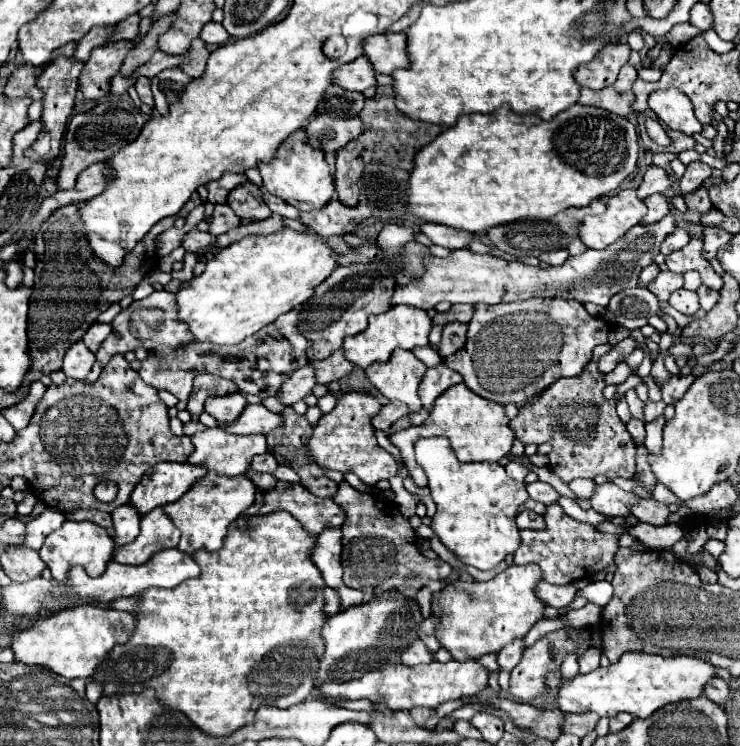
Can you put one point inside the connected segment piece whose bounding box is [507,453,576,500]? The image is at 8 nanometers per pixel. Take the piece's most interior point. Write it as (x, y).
(544, 474)

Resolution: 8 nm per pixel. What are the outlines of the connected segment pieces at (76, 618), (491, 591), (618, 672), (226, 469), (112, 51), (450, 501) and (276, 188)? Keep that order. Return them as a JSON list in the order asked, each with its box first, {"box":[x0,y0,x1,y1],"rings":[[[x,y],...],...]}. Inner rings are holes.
[{"box":[12,605,134,679],"rings":[[[76,605],[46,619],[38,619],[12,639],[14,661],[24,665],[40,665],[66,679],[90,677],[98,663],[114,645],[126,643],[134,631],[134,615],[116,609],[100,609],[96,605]]]},{"box":[432,565,544,659],"rings":[[[510,565],[494,579],[480,583],[454,581],[432,595],[432,615],[440,619],[436,637],[452,659],[478,659],[486,653],[498,653],[506,643],[524,637],[536,621],[542,619],[544,605],[534,595],[536,583],[542,581],[540,569],[532,565]]]},{"box":[558,653,716,719],"rings":[[[624,653],[618,663],[598,667],[596,671],[572,679],[560,681],[558,709],[562,713],[588,713],[594,711],[600,717],[616,717],[626,711],[634,717],[646,719],[656,709],[682,699],[694,699],[704,693],[704,683],[716,675],[716,667],[696,657],[658,657],[648,653]]]},{"box":[188,427,266,475],"rings":[[[220,427],[206,429],[194,435],[194,453],[188,463],[208,467],[210,471],[224,475],[240,475],[250,467],[250,461],[258,453],[266,453],[264,435],[234,435]]]},{"box":[80,41,132,99],"rings":[[[128,41],[110,43],[104,47],[92,49],[92,55],[88,63],[84,63],[84,69],[80,75],[80,91],[86,99],[100,99],[108,95],[108,93],[98,93],[98,91],[100,89],[108,91],[112,77],[120,71],[120,65],[130,49],[132,49],[132,43]]]},{"box":[416,439,526,571],"rings":[[[420,439],[416,443],[416,461],[428,475],[428,487],[436,503],[436,515],[432,517],[432,531],[438,539],[452,551],[464,565],[488,571],[494,569],[508,553],[514,553],[520,545],[520,531],[514,523],[516,513],[526,503],[526,485],[514,481],[506,475],[504,467],[498,463],[462,463],[452,455],[448,439]]]},{"box":[258,129,334,211],"rings":[[[296,129],[284,139],[270,163],[258,163],[262,185],[270,195],[284,199],[294,205],[298,211],[316,211],[322,209],[334,195],[334,179],[330,167],[320,149],[312,147],[304,129]]]}]

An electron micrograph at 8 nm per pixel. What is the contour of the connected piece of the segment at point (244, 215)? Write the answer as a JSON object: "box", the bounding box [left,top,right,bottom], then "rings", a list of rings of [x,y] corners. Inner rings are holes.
{"box":[226,181,272,223],"rings":[[[244,181],[242,185],[234,187],[228,193],[226,203],[246,223],[268,219],[272,215],[272,211],[268,211],[268,207],[266,207],[266,203],[262,199],[262,191],[252,181]]]}

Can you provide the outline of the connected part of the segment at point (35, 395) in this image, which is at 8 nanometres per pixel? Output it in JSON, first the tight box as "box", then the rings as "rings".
{"box":[2,381,46,431],"rings":[[[34,381],[34,383],[30,385],[30,391],[28,391],[28,395],[24,397],[24,401],[20,401],[18,405],[12,405],[12,407],[2,409],[2,415],[8,419],[8,423],[10,423],[16,431],[24,429],[24,427],[30,423],[30,419],[32,419],[32,415],[34,415],[34,409],[36,409],[36,403],[40,401],[40,395],[44,395],[44,391],[46,391],[46,387],[44,387],[40,381]]]}

